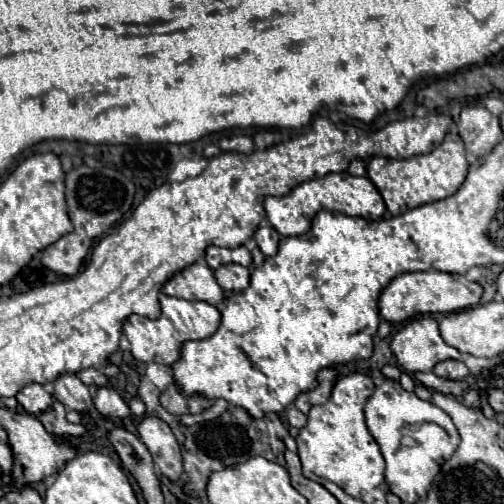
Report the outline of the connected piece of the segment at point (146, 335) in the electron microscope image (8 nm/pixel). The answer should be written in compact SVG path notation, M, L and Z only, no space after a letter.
M162 295L162 315L160 319L146 319L140 315L130 315L124 321L124 333L130 341L130 351L136 361L142 363L176 363L180 359L180 347L188 339L206 339L220 325L220 311L206 301L186 301L178 297Z

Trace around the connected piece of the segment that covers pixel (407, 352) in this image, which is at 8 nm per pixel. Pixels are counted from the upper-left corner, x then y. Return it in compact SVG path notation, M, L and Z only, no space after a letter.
M420 317L410 321L392 337L392 351L408 373L430 371L444 359L460 359L460 351L446 345L436 319Z

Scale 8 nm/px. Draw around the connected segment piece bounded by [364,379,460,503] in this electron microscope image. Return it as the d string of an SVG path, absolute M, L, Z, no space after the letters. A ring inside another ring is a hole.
M384 379L378 383L364 411L366 411L368 431L376 439L380 453L386 461L384 477L390 491L408 503L416 503L418 499L424 499L442 463L452 457L452 453L456 451L460 443L460 437L452 419L434 403L422 401L416 393L404 391L402 385L392 379ZM404 435L416 439L418 445L404 447L400 443Z

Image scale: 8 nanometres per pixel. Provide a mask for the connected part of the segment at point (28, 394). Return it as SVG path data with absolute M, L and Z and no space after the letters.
M30 383L30 385L22 387L16 393L16 399L30 415L44 413L44 411L48 411L48 407L52 407L52 395L38 383Z

